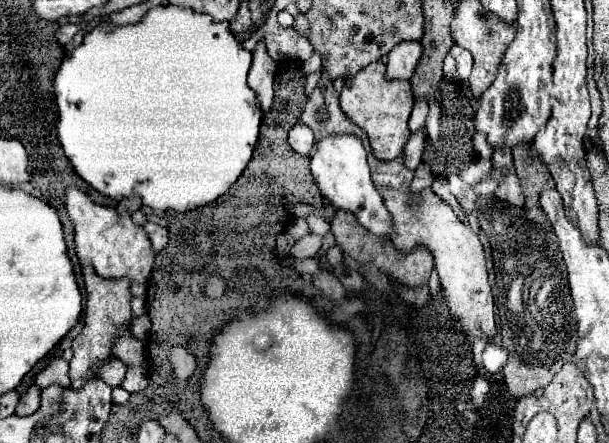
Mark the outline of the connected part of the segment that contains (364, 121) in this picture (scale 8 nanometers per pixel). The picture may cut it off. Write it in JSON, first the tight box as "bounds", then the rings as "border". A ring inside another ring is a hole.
{"bounds":[340,60,414,160],"border":[[[378,60],[346,80],[340,92],[340,106],[350,116],[350,120],[368,134],[376,158],[394,160],[402,156],[402,150],[410,136],[408,118],[414,106],[414,94],[408,80],[386,80],[386,64]]]}

